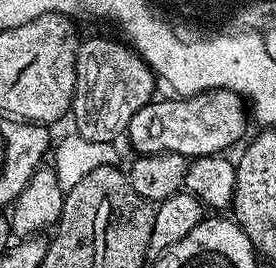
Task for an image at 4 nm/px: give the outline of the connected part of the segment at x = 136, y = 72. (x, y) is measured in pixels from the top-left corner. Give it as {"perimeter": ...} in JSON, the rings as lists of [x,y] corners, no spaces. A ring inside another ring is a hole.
{"perimeter":[[[84,39],[79,46],[77,64],[79,67],[77,76],[81,81],[81,100],[83,96],[83,113],[78,113],[77,116],[78,135],[89,142],[111,144],[118,136],[122,137],[126,133],[130,119],[153,100],[156,95],[154,92],[157,77],[130,47],[122,48],[111,40]]]}

